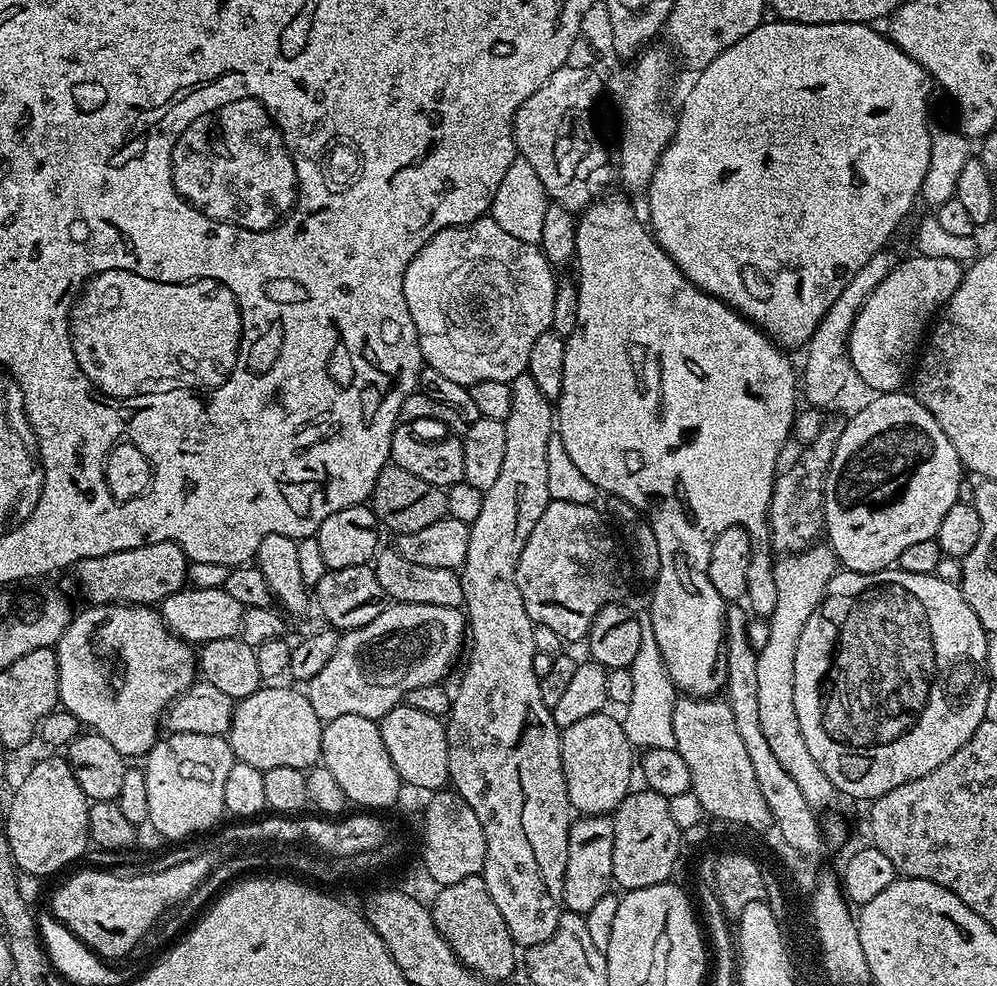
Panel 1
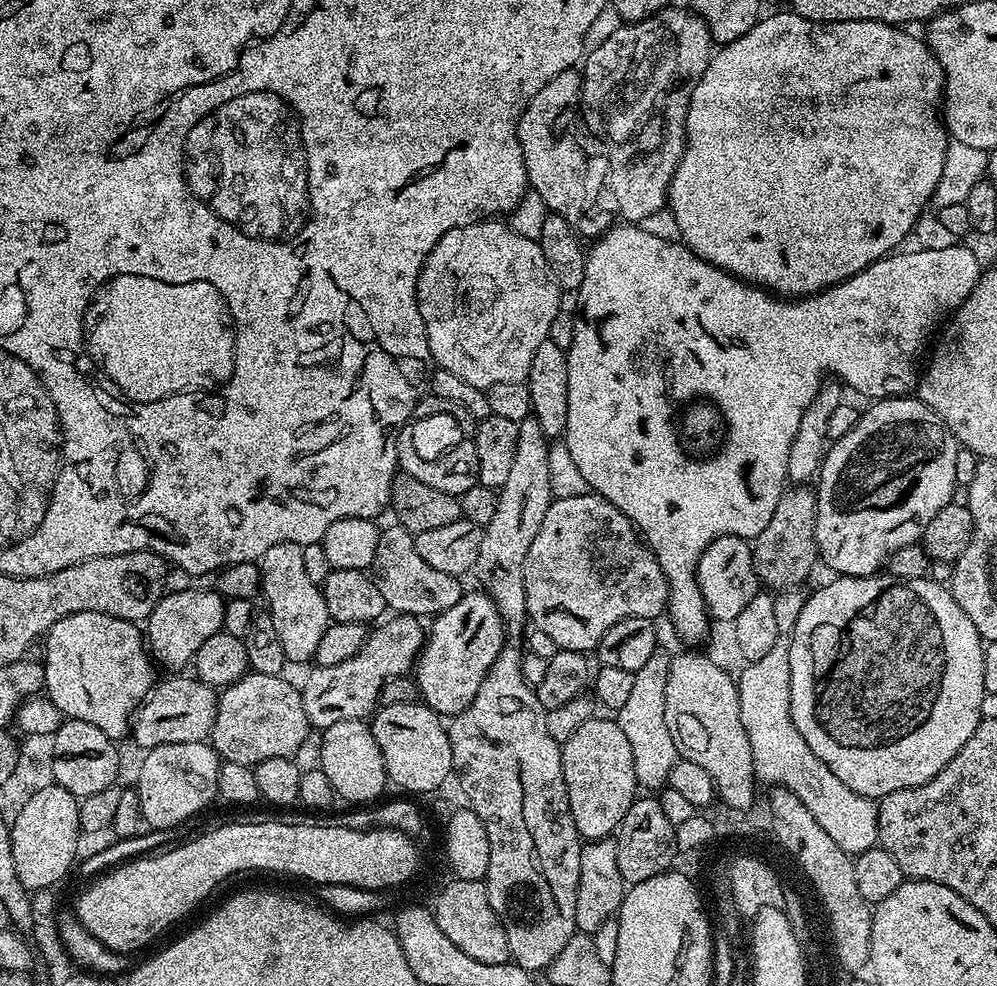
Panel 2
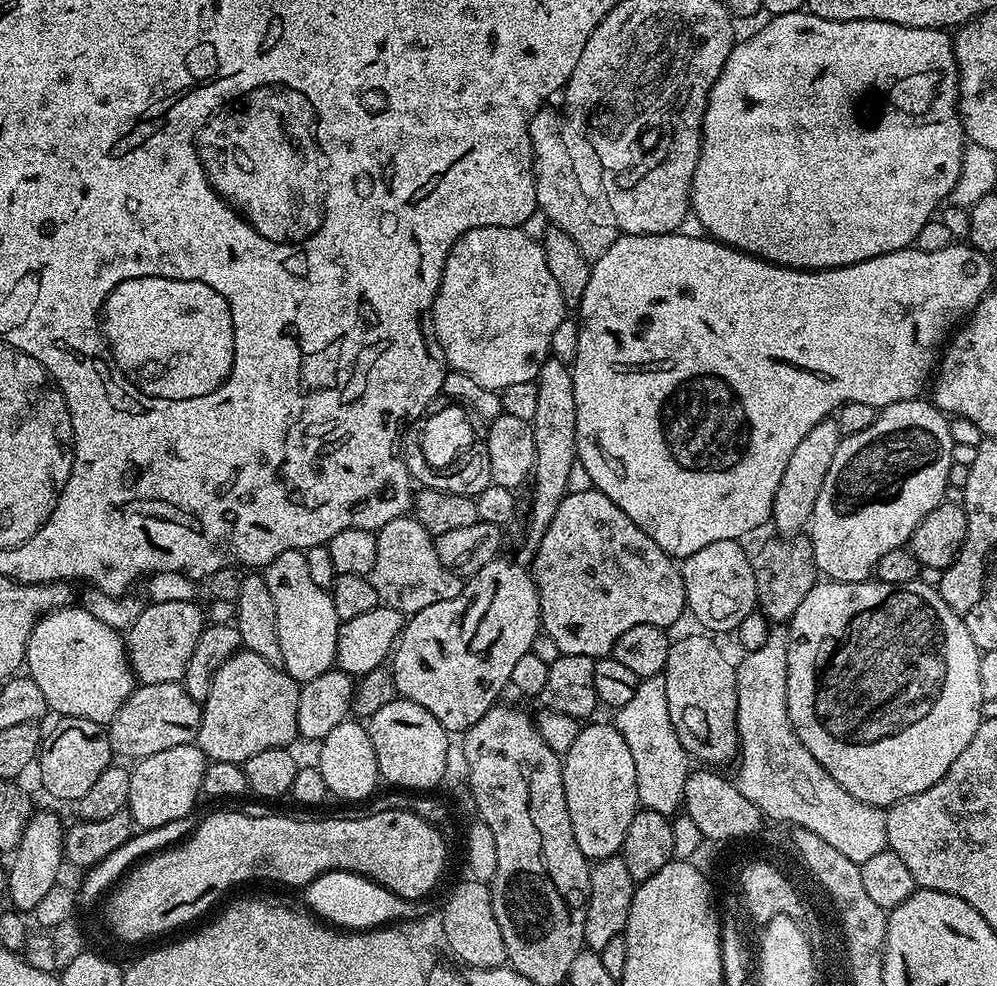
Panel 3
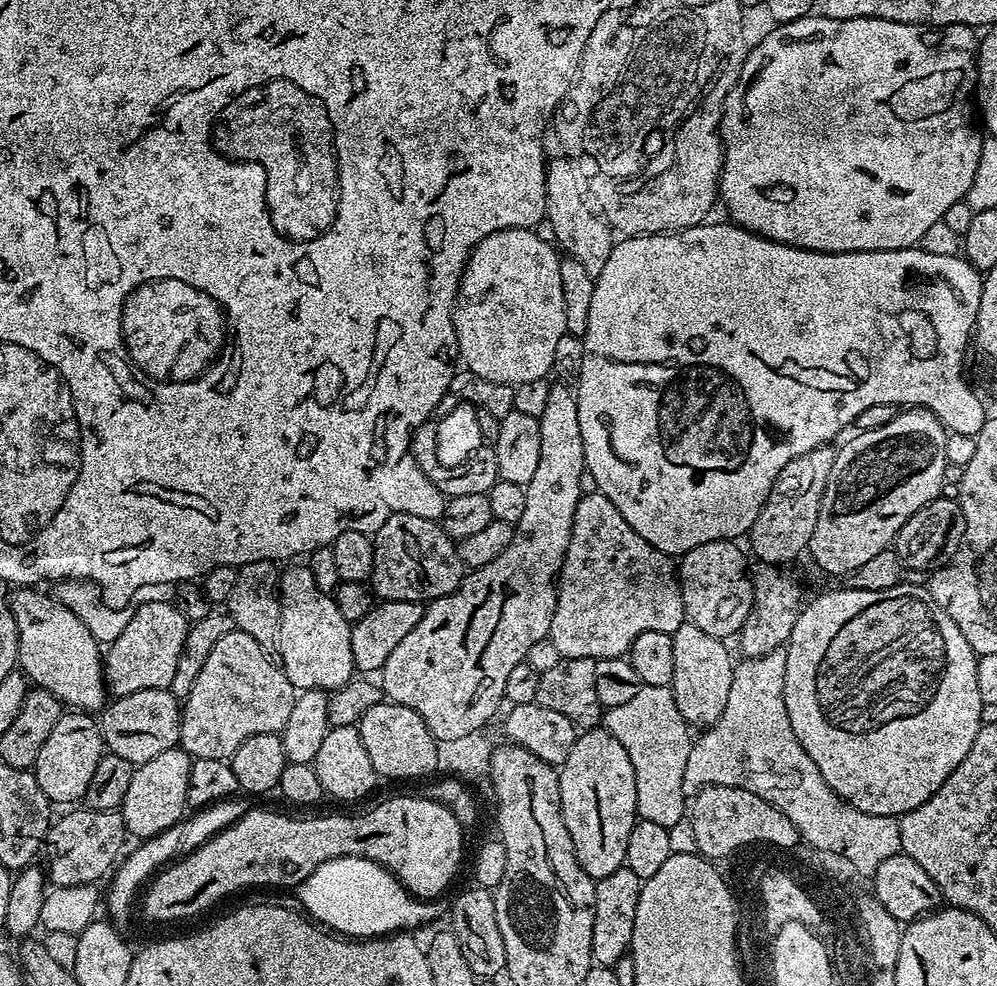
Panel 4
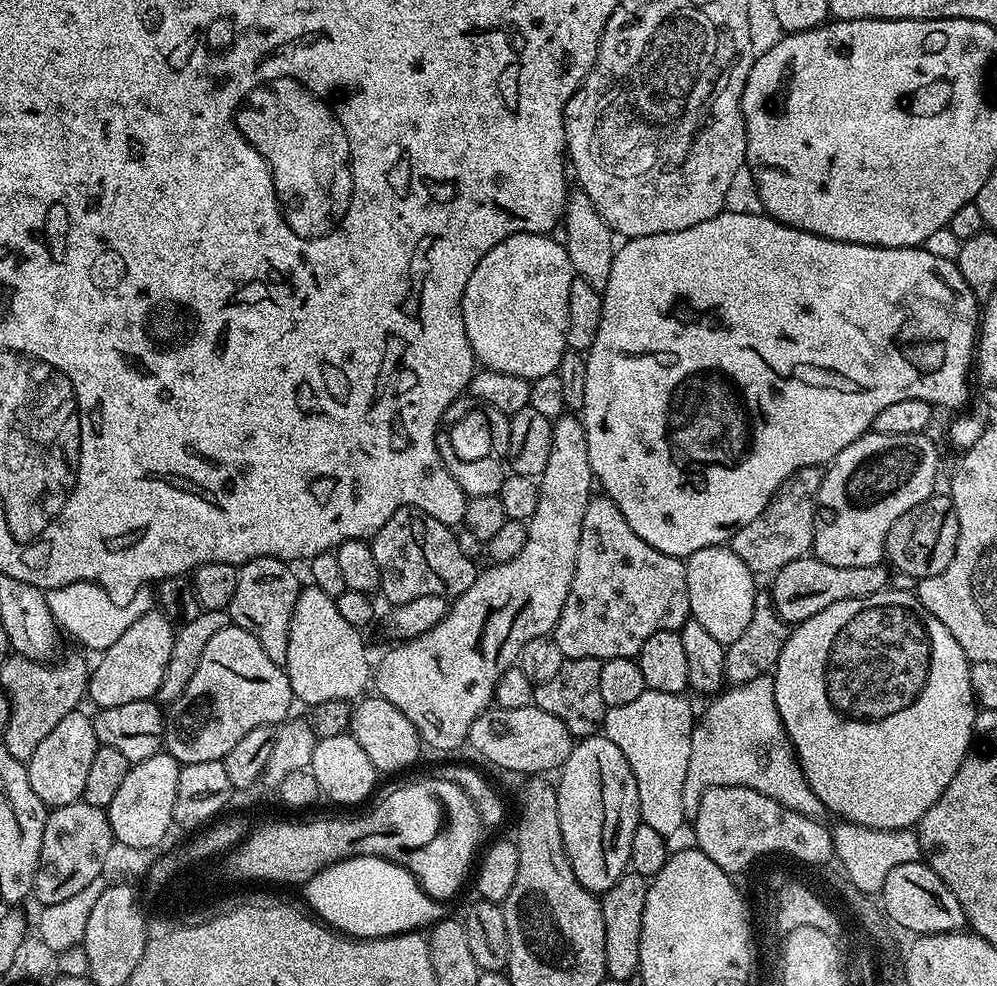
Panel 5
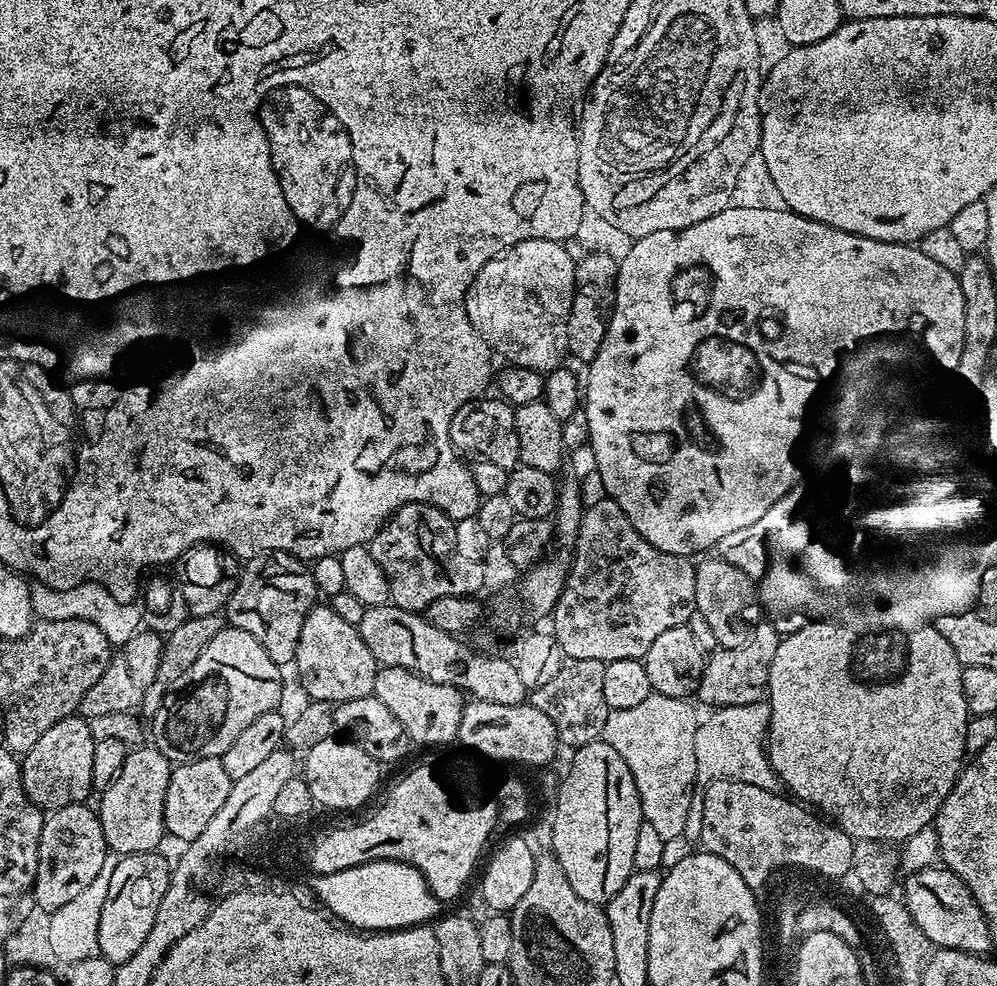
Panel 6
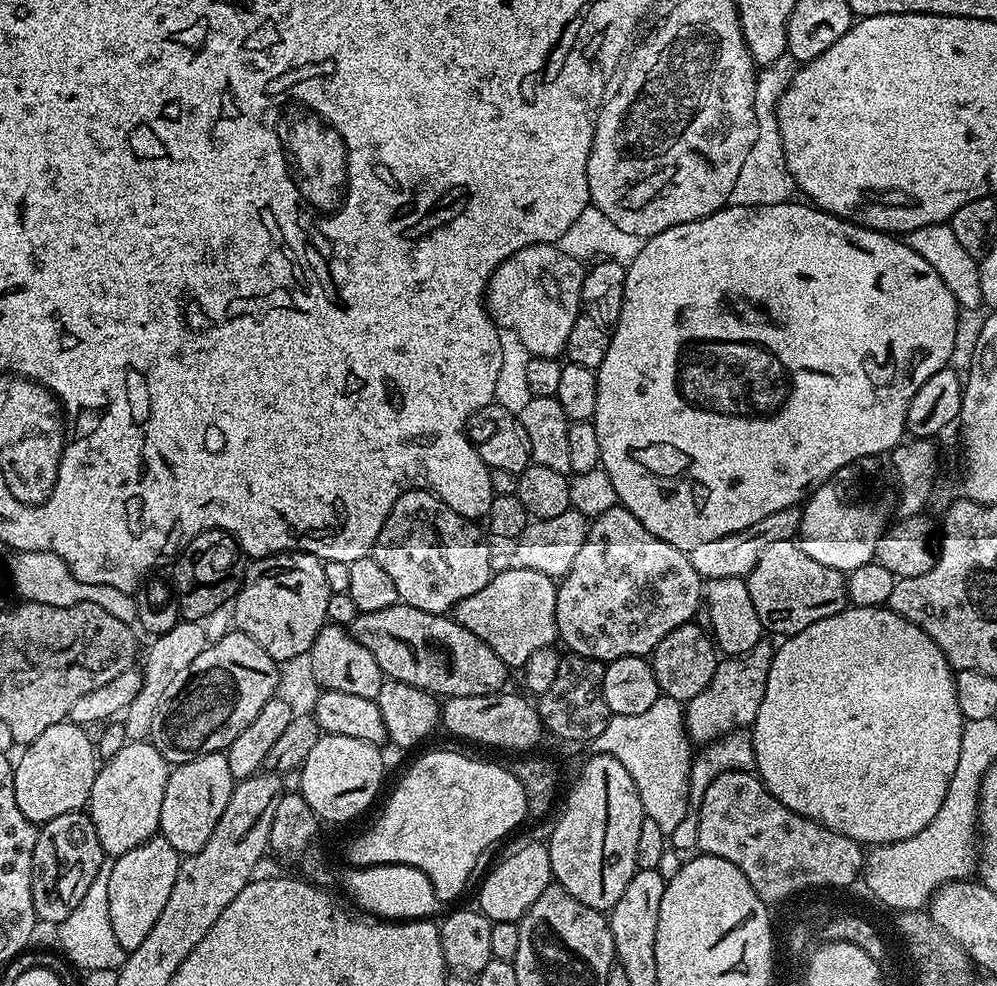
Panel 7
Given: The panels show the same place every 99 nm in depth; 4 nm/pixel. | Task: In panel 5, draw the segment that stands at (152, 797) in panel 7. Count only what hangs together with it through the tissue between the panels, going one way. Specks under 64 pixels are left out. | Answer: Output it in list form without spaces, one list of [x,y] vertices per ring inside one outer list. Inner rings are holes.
[[[161,750],[150,758],[135,761],[129,767],[122,786],[114,793],[114,802],[106,809],[112,839],[127,846],[159,849],[168,831],[173,831],[174,798],[178,798],[178,774],[181,764]]]

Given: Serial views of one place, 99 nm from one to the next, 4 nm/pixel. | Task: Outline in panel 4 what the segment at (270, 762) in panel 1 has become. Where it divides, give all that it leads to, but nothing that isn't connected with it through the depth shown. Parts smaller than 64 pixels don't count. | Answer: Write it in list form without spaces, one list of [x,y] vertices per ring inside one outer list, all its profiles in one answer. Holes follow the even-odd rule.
[[[233,630],[214,645],[214,650],[210,650],[190,694],[182,702],[179,747],[193,760],[218,758],[231,761],[234,750],[238,750],[246,738],[254,738],[254,734],[283,733],[297,695],[298,689],[292,685],[290,678],[286,678],[279,663],[262,646],[258,646],[250,634]]]

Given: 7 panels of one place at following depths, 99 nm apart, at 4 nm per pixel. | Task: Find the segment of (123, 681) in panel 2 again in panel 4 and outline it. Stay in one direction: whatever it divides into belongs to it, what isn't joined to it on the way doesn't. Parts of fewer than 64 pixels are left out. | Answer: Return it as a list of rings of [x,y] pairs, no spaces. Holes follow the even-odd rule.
[[[20,586],[8,598],[8,604],[14,614],[14,622],[18,626],[19,671],[23,672],[35,687],[45,688],[50,694],[54,694],[54,698],[58,698],[61,705],[72,710],[95,713],[103,709],[106,704],[106,699],[104,700],[106,681],[101,645],[96,643],[94,634],[90,634],[90,630],[82,626],[74,610],[66,610],[66,606],[62,606],[62,602],[58,602],[55,595],[48,593],[47,596],[40,591],[44,590],[37,590],[32,586]]]

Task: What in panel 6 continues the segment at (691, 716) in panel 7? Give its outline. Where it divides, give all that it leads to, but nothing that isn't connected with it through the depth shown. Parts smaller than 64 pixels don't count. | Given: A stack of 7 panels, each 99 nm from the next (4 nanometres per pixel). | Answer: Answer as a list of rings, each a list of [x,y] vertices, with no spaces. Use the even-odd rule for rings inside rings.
[[[761,622],[754,626],[750,638],[746,638],[742,646],[717,647],[707,657],[695,695],[700,696],[701,702],[709,704],[707,707],[712,710],[726,706],[746,706],[764,700],[768,691],[770,666],[774,662],[774,654],[778,651],[781,639],[782,634],[773,624]]]

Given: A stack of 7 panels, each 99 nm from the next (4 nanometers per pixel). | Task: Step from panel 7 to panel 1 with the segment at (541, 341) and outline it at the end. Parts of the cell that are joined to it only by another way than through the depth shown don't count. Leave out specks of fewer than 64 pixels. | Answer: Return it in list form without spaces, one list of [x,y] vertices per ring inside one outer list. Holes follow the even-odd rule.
[[[481,218],[472,220],[468,224],[459,224],[453,228],[444,228],[438,234],[418,250],[418,254],[406,266],[404,275],[404,293],[406,294],[406,306],[410,310],[410,318],[414,318],[414,326],[418,334],[420,349],[424,355],[424,363],[427,367],[438,370],[438,374],[451,378],[459,384],[471,386],[474,382],[511,382],[514,378],[525,375],[530,362],[530,350],[534,347],[534,341],[538,339],[538,334],[551,329],[551,318],[554,315],[555,294],[558,287],[558,280],[554,273],[553,265],[548,263],[543,252],[535,244],[527,244],[519,238],[514,238],[491,218]]]

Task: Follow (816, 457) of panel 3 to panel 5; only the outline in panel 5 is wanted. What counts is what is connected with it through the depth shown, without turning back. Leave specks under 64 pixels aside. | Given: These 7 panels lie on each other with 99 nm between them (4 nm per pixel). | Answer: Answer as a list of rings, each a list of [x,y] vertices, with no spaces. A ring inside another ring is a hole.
[[[819,467],[800,468],[776,491],[766,510],[762,510],[762,514],[758,514],[758,518],[754,518],[750,526],[742,526],[742,530],[732,535],[730,546],[734,554],[738,554],[742,562],[746,562],[752,573],[774,574],[782,566],[786,566],[786,562],[794,562],[812,552],[812,539],[816,529],[816,495],[823,477],[823,471]]]

